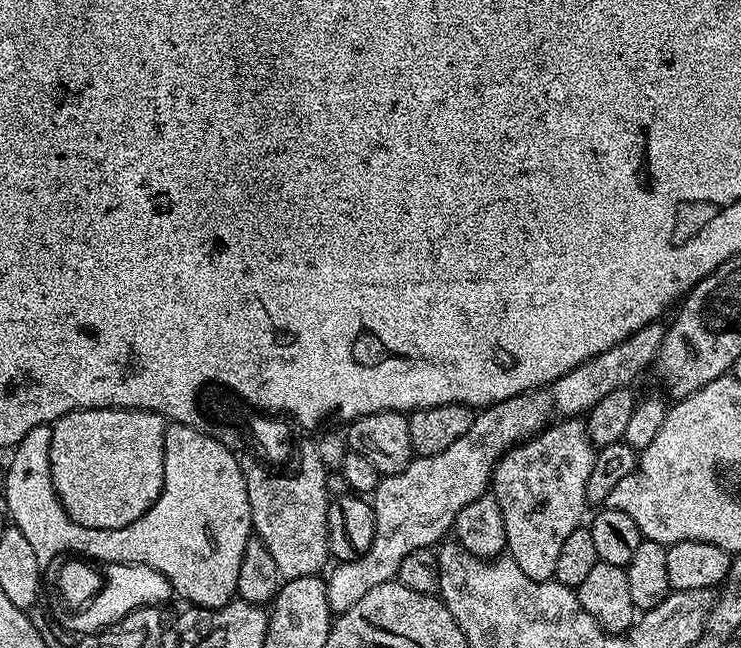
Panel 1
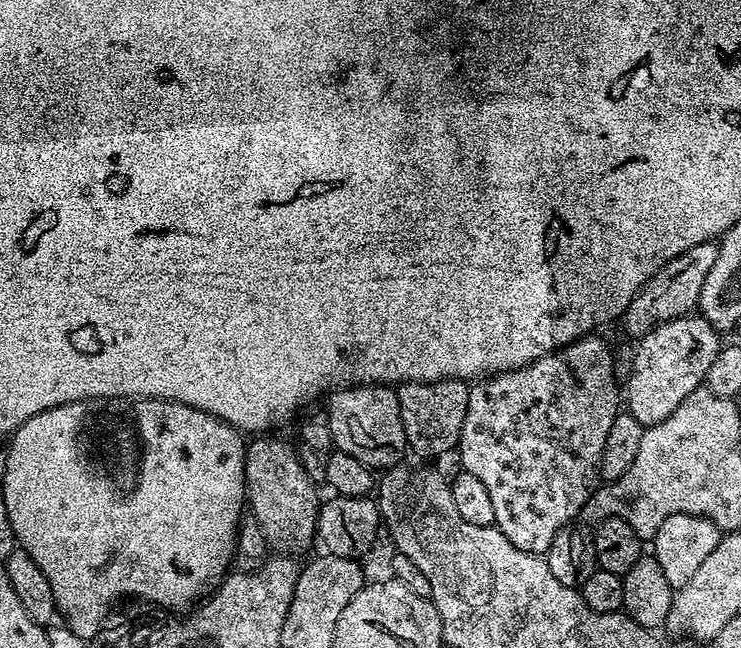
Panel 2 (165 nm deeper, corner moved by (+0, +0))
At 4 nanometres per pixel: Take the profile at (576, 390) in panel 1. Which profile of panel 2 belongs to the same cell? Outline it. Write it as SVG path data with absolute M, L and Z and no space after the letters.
M715 243L699 244L656 272L624 312L622 325L629 332L627 335L643 338L658 326L695 313L700 303L702 286L706 286L706 278L710 278L710 270L714 270L714 262L718 262L719 254L720 249Z

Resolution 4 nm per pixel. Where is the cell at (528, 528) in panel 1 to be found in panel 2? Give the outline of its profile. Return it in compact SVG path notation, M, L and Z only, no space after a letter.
M600 334L583 336L518 370L471 385L470 406L466 406L466 422L458 445L459 467L486 486L490 502L494 502L495 527L518 550L547 554L556 535L583 513L598 484L606 434L610 434L610 426L614 426L614 418L621 411L622 388L614 372L613 349Z

